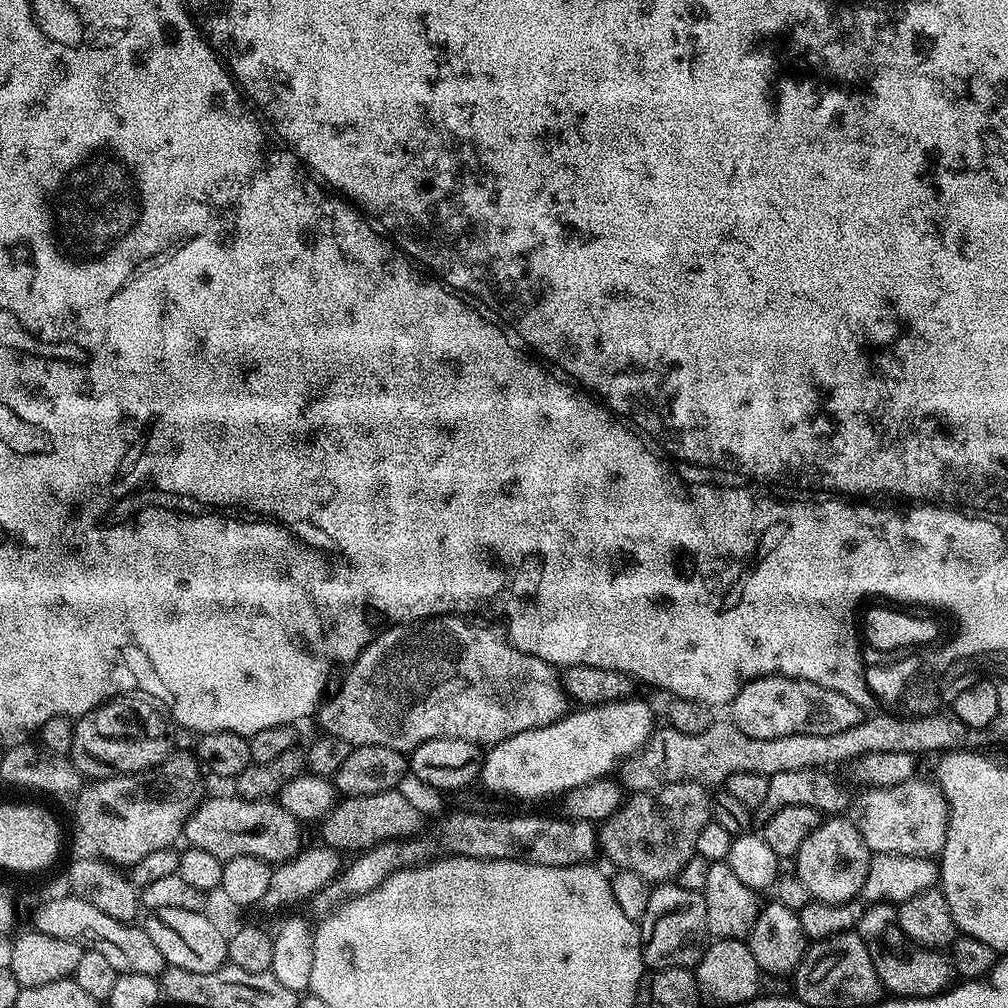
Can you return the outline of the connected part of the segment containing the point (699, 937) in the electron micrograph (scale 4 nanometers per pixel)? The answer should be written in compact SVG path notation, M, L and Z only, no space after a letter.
M660 882L651 889L646 912L638 921L644 945L644 963L649 969L695 969L710 943L703 892L686 890L679 882Z

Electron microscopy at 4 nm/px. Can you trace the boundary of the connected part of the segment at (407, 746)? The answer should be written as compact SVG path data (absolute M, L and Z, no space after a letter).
M460 614L446 616L429 616L427 620L413 620L411 624L394 624L385 627L385 632L377 631L367 646L358 654L358 658L347 665L344 677L340 680L340 689L329 695L319 705L320 724L325 733L334 738L346 738L353 746L365 744L366 746L390 746L390 750L398 750L405 754L411 754L422 742L434 738L462 738L466 742L474 742L481 746L491 746L510 738L514 734L522 734L522 730L530 730L538 726L546 726L565 715L566 697L558 681L558 672L551 664L547 664L542 658L534 658L512 645L512 641L499 627L487 628L484 624L471 624L471 619Z

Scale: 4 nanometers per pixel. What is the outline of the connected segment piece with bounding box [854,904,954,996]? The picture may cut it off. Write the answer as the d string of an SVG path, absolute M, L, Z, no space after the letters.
M868 904L862 918L856 923L855 932L866 942L866 950L870 950L870 962L874 962L874 970L878 970L878 978L892 996L937 996L939 992L947 992L954 984L952 961L943 951L935 948L923 948L905 934L896 917L896 908L891 904Z

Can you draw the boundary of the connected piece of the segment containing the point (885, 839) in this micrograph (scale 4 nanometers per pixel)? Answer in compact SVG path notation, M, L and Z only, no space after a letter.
M913 778L906 782L898 782L897 784L885 784L883 786L869 787L869 792L864 792L860 797L853 799L850 804L850 819L853 826L858 830L858 834L862 834L862 838L866 842L869 853L879 854L881 856L918 856L923 858L939 857L940 851L944 848L946 842L946 826L948 825L948 804L944 801L944 796L941 795L939 787L935 783L927 784L924 780Z

